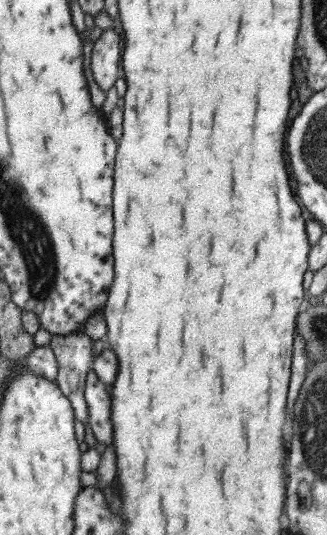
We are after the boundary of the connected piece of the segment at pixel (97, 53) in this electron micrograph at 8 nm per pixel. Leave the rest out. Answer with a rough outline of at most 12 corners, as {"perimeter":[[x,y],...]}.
{"perimeter":[[96,31],[90,56],[94,81],[106,93],[120,72],[120,37]]}

